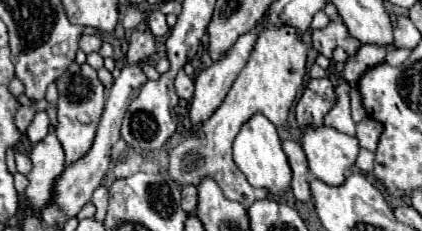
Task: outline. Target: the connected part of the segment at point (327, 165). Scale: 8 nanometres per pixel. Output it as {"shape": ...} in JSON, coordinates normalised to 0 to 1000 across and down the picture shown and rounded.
{"shape":[[[727,541],[713,558],[713,636],[732,697],[732,740],[775,801],[808,801],[818,740],[841,714],[851,619],[780,541]]]}

